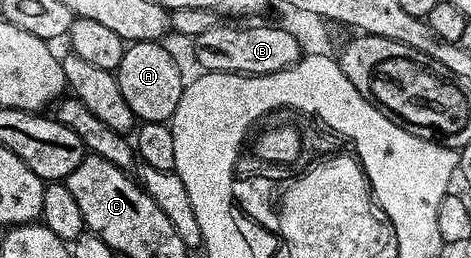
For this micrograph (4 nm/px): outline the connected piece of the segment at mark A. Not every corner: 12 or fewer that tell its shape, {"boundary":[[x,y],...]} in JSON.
{"boundary":[[154,40],[129,43],[115,68],[137,121],[165,123],[186,87]]}

